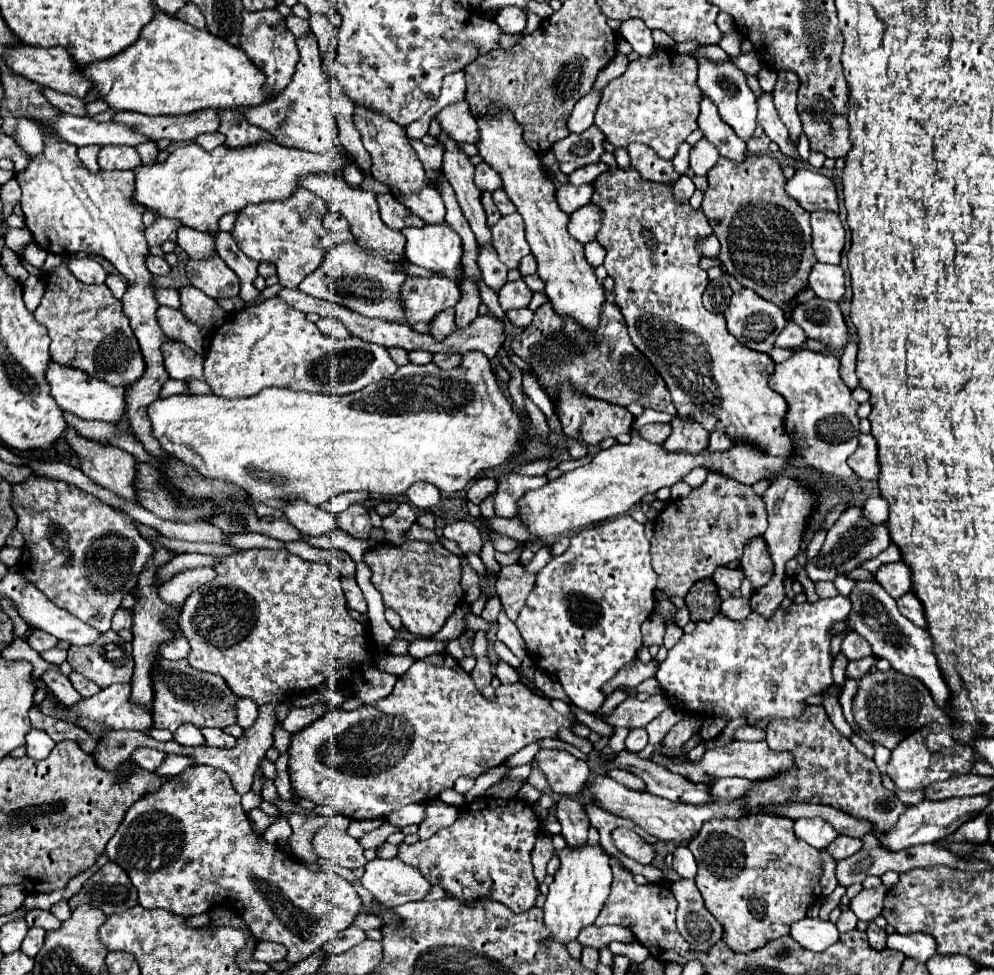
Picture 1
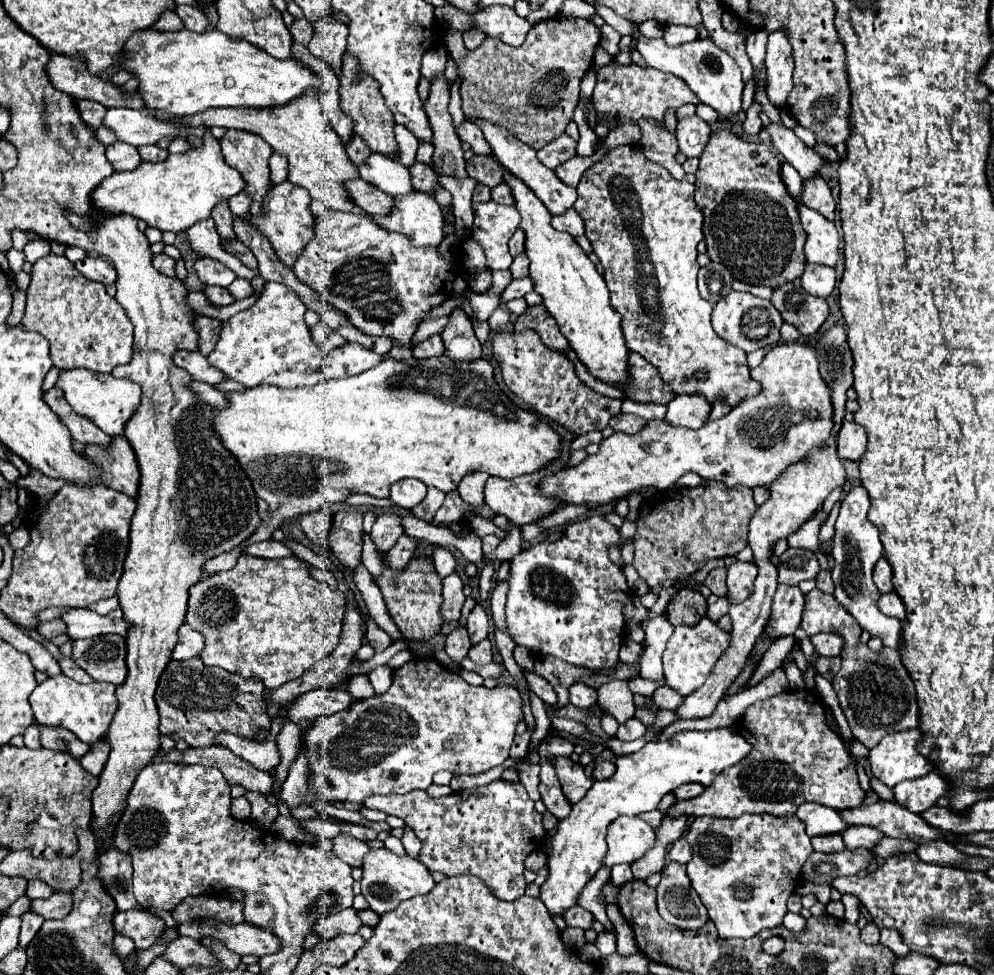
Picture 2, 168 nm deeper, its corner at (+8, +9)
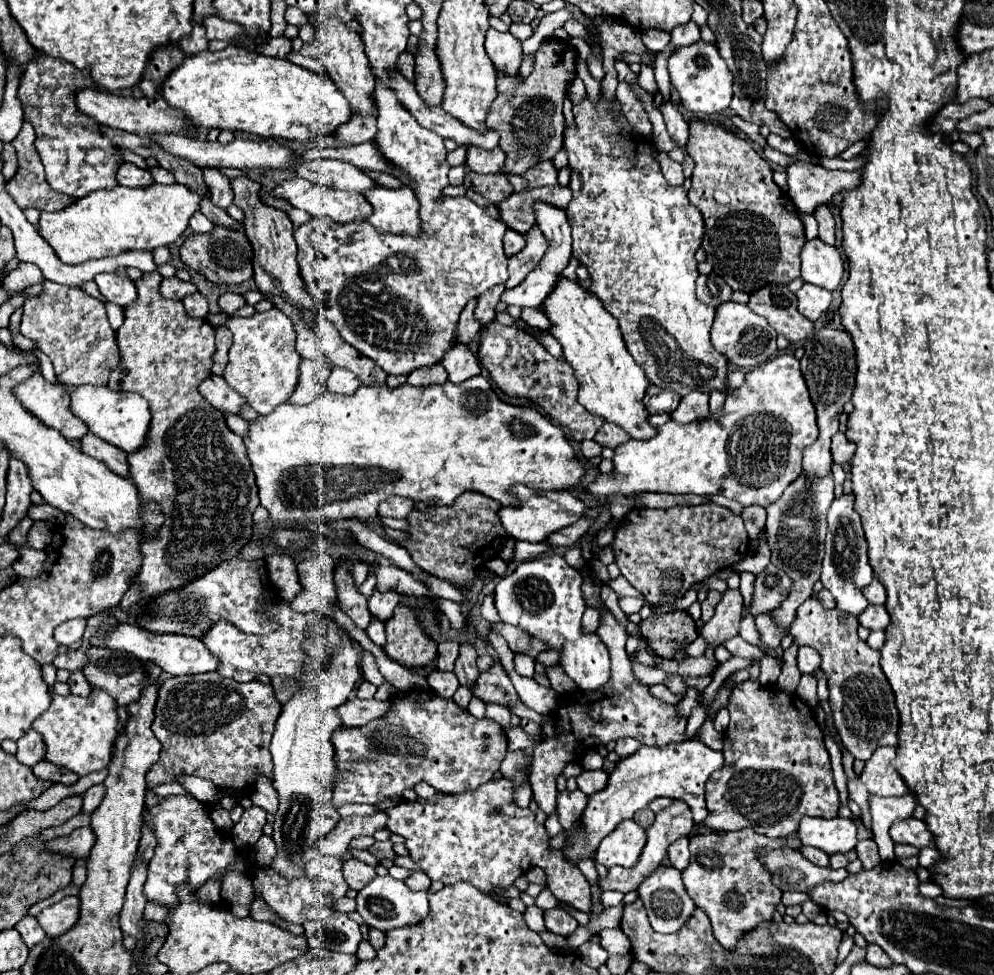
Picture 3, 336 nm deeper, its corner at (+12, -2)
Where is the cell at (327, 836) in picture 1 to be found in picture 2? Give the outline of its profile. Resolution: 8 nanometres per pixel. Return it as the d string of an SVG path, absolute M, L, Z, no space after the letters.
M341 833L333 839L333 853L351 867L361 865L367 851L369 851L369 847L365 841L359 841L347 833Z

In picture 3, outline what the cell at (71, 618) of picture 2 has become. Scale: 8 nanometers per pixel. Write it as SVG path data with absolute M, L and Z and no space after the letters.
M125 622L125 624L117 626L111 634L107 634L107 648L135 654L145 662L157 664L163 672L167 672L171 676L201 674L201 672L213 672L219 668L219 660L215 656L211 656L211 652L207 650L207 646L201 640L187 638L181 634L151 634L133 622Z

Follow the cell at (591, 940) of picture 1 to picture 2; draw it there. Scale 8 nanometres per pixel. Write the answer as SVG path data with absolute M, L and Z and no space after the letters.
M579 905L575 909L567 909L567 913L563 915L563 919L565 919L565 923L569 927L581 927L581 929L591 929L593 927L593 921L595 921L593 913L585 911Z

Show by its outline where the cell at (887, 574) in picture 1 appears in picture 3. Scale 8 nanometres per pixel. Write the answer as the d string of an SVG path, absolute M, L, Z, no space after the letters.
M877 578L867 588L863 588L863 596L869 600L869 604L885 604L885 598L887 598L885 588Z

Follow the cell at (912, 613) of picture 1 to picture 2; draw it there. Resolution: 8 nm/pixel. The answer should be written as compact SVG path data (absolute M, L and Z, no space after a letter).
M895 591L881 595L881 599L879 599L879 609L883 609L883 613L887 613L887 615L891 615L891 617L899 617L901 621L905 621L905 617L907 617L905 605L903 605L903 601L899 599L899 595L897 595Z

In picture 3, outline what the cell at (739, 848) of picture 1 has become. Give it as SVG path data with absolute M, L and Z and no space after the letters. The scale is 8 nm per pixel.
M751 828L739 830L739 832L713 832L711 836L693 836L689 842L691 848L691 862L683 870L683 882L687 888L687 894L693 898L693 902L703 908L713 924L713 934L725 948L733 948L735 940L743 936L743 932L755 928L755 924L763 920L773 920L775 904L781 902L781 890L771 884L771 876L767 870L759 864L757 854L759 852L771 852L773 848L785 846L785 838L771 840L767 836L759 836L757 832L751 832Z

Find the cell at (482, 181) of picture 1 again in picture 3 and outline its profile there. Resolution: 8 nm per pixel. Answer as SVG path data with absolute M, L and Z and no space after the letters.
M469 172L465 176L465 188L485 196L493 204L501 204L505 198L509 198L515 190L507 176L503 174L475 174Z

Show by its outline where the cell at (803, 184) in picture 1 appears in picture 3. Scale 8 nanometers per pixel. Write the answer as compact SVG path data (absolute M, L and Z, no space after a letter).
M819 206L815 210L815 220L819 222L819 238L825 242L825 244L831 244L835 246L835 220L833 220L833 214L829 210L829 206Z

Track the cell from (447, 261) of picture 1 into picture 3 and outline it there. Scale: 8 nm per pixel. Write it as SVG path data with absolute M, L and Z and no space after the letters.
M377 186L363 192L367 202L373 206L367 220L379 228L379 232L409 234L417 236L419 232L419 202L409 186L385 188Z

